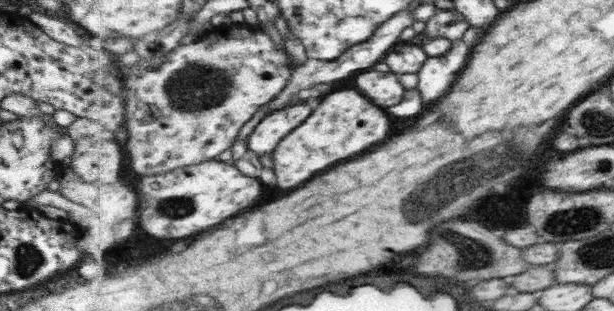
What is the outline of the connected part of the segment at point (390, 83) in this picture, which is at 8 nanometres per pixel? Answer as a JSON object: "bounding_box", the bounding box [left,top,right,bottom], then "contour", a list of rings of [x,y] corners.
{"bounding_box":[357,72,405,106],"contour":[[[365,72],[357,76],[357,88],[379,106],[395,106],[405,96],[403,84],[391,72]]]}

